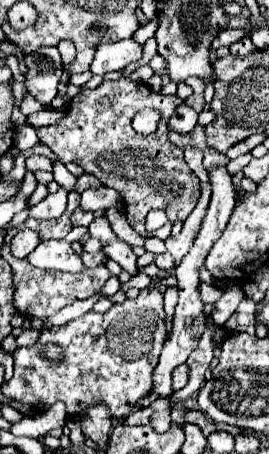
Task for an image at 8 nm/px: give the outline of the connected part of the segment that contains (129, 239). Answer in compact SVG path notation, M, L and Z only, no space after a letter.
M110 209L106 212L106 218L109 220L112 229L117 234L118 238L131 247L144 246L145 238L140 237L140 235L132 229L130 224L126 219L126 215L113 217L111 216L112 211Z

